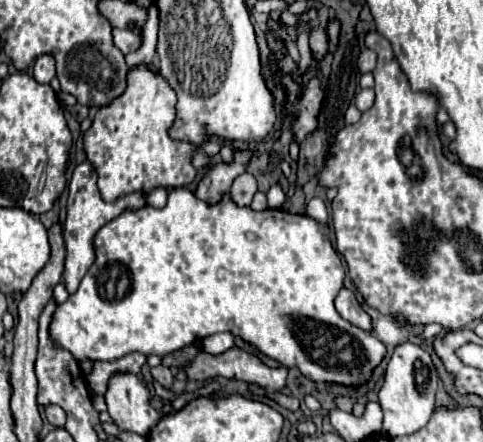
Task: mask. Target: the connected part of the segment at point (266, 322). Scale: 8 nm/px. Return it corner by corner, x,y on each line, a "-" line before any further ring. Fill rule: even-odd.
172,189
168,193
168,205
162,209
154,209
150,205
142,207
140,211
126,211
118,215
114,221
104,225
94,239
96,247
96,261
84,275
80,287
76,293
68,297
66,303
56,307
54,321
50,325
50,335
56,341
56,345
62,345
68,349
76,361
90,359
90,361
116,361
132,351
138,351
142,355
158,355
164,357
172,351
178,351
186,345
192,345
196,340
202,340
208,335
230,331
232,335
240,335
244,341
254,345
264,355
284,363
284,365
296,365
300,373
314,381
314,383
326,383
326,385
346,385
346,387
360,387
370,381
374,369
380,365
380,361
386,357
386,347
380,343
372,333
352,325
350,321
342,319
338,311
334,309
334,299
338,291
342,289
344,281
344,267
340,263
340,257
336,255
328,229
324,225
318,225
318,221
310,219
308,215
292,215
284,209
266,209
266,211
252,211
250,207
238,207
230,201
230,195
226,195
218,205
206,205
204,201
198,201
192,191
188,189

